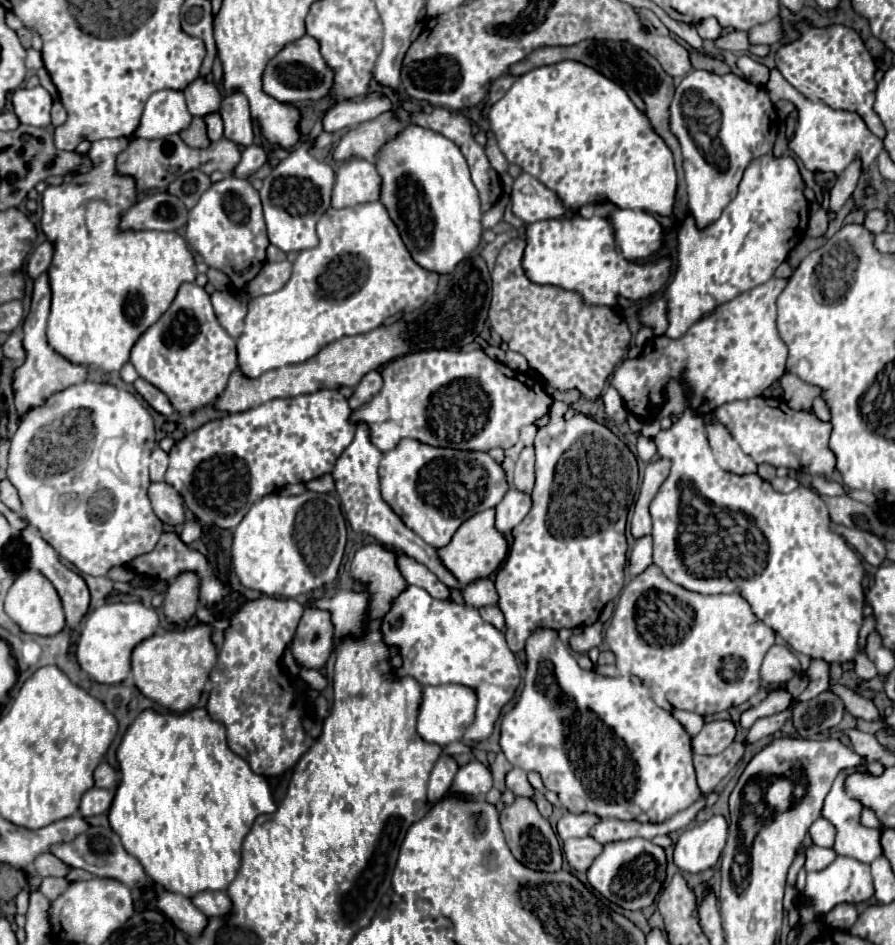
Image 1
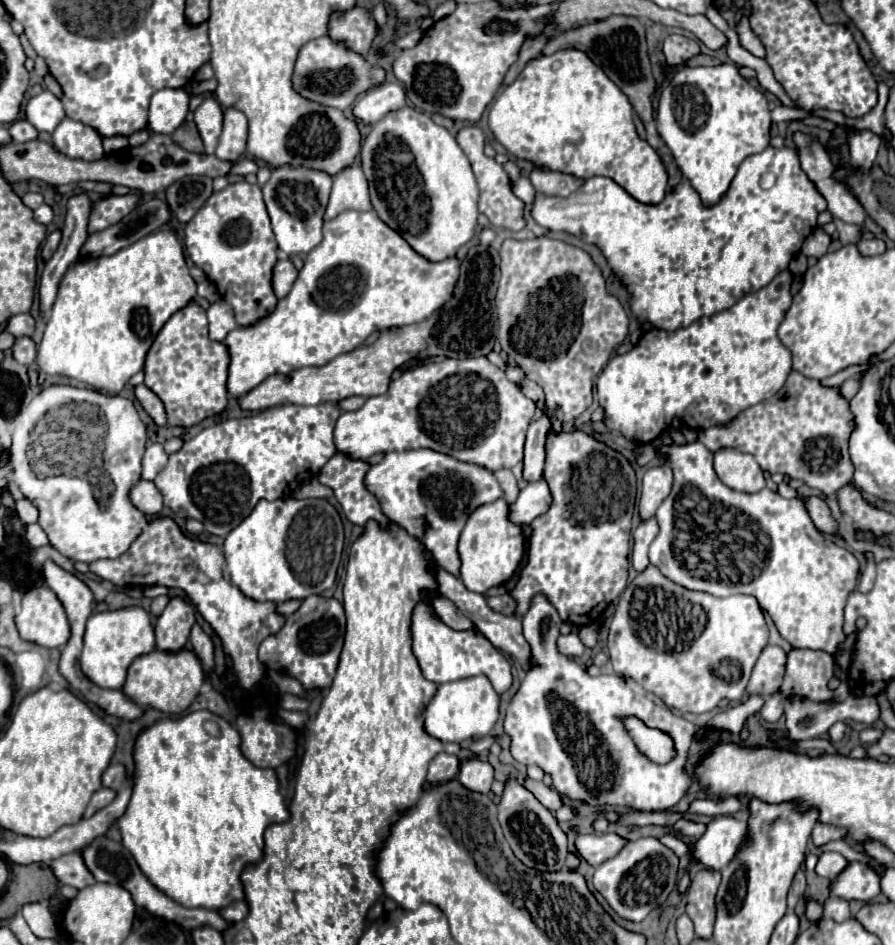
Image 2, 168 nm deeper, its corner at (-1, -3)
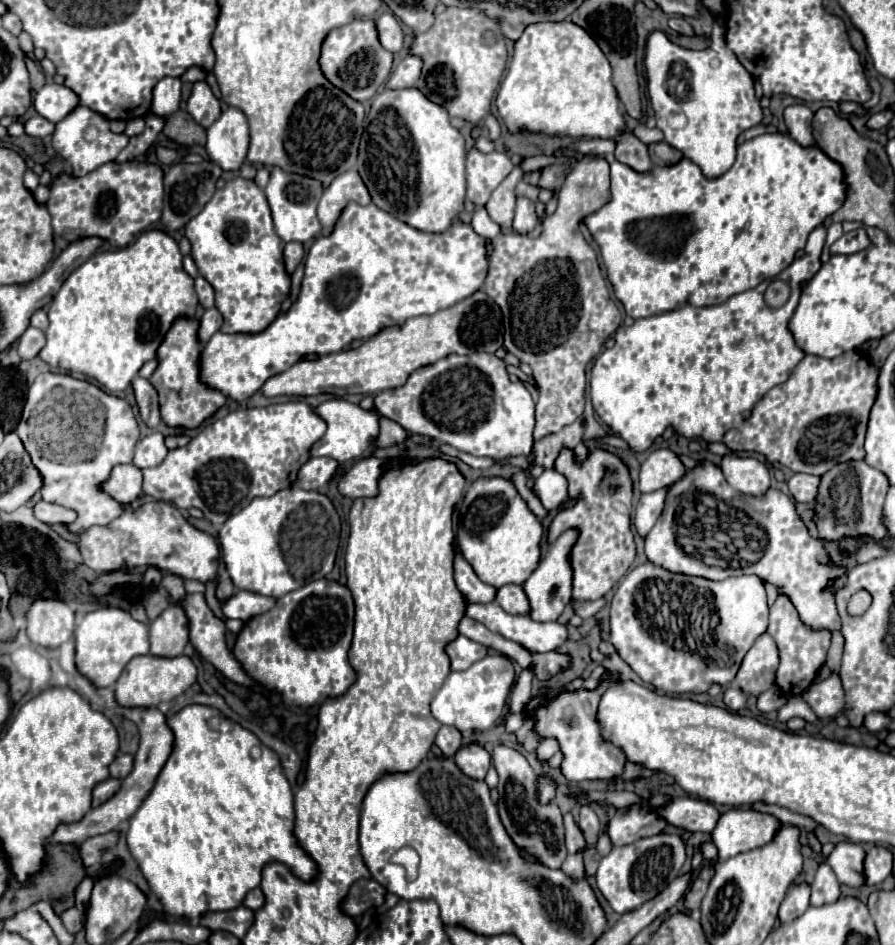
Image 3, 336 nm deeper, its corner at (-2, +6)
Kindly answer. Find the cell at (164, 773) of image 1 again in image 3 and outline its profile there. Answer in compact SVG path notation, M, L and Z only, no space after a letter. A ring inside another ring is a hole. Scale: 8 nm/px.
M189 704L183 710L179 710L177 714L173 714L167 720L167 726L171 728L175 742L173 742L173 750L165 762L165 766L161 768L153 790L149 792L149 796L143 800L143 804L139 806L139 810L131 816L129 820L129 830L127 830L127 846L135 858L135 862L139 864L141 874L145 876L147 884L151 886L153 894L159 898L162 905L162 912L168 921L173 921L176 918L187 918L187 920L197 920L203 912L217 912L217 910L233 910L237 906L241 906L245 894L253 888L259 886L261 882L261 868L267 862L283 862L291 868L291 872L295 876L299 876L301 880L311 880L315 876L315 862L301 850L301 846L297 844L295 836L293 836L293 824L295 824L295 810L293 810L293 792L291 786L283 774L279 756L261 744L261 740L251 734L249 730L245 730L243 726L224 717L222 722L222 714L217 708L211 706L201 706L201 704Z

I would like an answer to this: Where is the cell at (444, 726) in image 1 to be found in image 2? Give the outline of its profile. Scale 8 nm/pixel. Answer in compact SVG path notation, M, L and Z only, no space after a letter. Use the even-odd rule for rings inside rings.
M484 675L444 683L438 687L438 693L430 701L426 709L426 721L424 727L426 731L440 739L442 743L462 743L472 737L486 737L490 735L494 723L498 721L498 707L500 707L500 695L494 691L492 683Z

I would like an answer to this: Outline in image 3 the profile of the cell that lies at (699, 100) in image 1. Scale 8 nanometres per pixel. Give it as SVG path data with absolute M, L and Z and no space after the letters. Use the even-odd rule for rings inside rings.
M715 22L713 42L707 50L687 50L677 44L673 44L665 32L651 32L647 40L647 52L645 52L645 68L647 68L647 90L649 100L655 110L657 128L665 134L665 142L683 152L687 160L697 164L705 178L713 180L723 176L735 162L737 156L737 138L741 132L761 124L763 120L763 108L759 104L759 98L755 96L753 76L743 68L743 64L737 60L735 52L731 52L725 44L725 28Z

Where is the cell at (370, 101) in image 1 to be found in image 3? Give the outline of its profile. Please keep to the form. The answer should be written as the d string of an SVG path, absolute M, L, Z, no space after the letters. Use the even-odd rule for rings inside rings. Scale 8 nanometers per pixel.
M405 56L403 62L395 68L395 72L389 76L385 88L391 88L391 90L413 88L419 74L421 74L421 60L413 56Z

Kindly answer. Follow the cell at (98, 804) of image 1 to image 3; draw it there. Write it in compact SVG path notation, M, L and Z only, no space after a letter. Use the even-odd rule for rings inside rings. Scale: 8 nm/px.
M107 778L103 782L99 782L95 788L93 788L93 808L101 806L107 798L111 798L121 786L121 780L117 778Z

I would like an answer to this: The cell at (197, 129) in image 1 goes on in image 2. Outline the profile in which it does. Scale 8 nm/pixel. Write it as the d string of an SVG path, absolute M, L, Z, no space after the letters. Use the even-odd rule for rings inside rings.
M186 121L182 123L174 133L172 133L172 141L180 147L184 147L186 151L192 153L204 153L204 143L198 135L198 129L194 125L194 121Z

